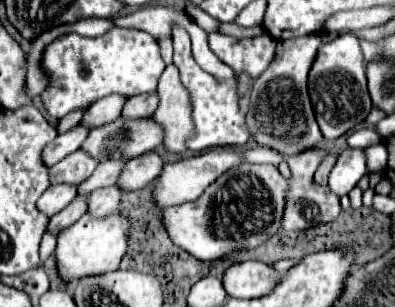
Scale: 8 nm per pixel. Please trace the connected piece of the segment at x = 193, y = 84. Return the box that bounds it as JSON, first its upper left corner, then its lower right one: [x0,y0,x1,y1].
[173,52,251,152]

